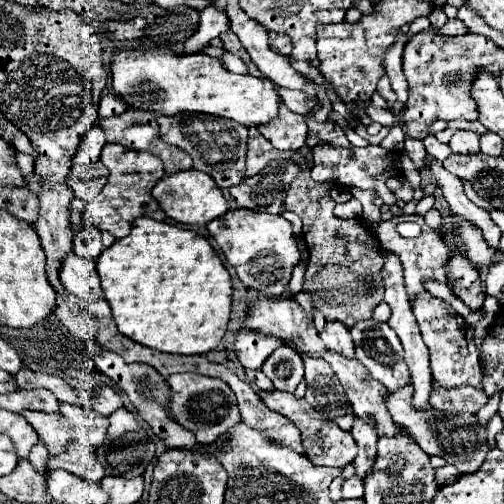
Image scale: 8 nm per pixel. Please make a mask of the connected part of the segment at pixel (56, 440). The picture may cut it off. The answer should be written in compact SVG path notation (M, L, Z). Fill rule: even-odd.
M22 411L22 417L34 427L40 441L48 447L50 455L60 455L64 451L64 445L72 439L72 429L68 427L66 417L60 413Z

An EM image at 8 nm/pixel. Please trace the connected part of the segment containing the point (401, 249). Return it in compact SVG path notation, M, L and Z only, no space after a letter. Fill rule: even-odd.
M400 215L400 217L394 217L390 221L380 221L378 223L378 231L376 231L378 239L380 239L380 245L382 249L386 251L392 251L396 255L400 255L402 259L402 265L404 265L404 279L406 279L406 291L408 291L408 299L416 299L416 295L420 291L426 291L424 289L424 281L428 279L434 279L438 283L446 283L446 265L448 265L448 245L444 243L444 239L440 237L438 231L430 229L424 219L420 215ZM402 221L414 221L422 227L422 235L416 237L416 239L406 239L406 237L400 237L396 233L396 225L402 223Z

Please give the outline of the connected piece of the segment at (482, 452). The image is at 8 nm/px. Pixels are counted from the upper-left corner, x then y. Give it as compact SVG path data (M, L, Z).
M402 387L400 391L386 395L386 407L396 423L400 427L408 427L408 433L414 437L414 441L426 451L428 455L440 455L450 465L454 465L460 473L474 473L484 463L486 453L490 451L486 445L486 429L478 425L476 415L472 413L456 413L446 415L440 411L428 413L428 411L414 411L412 407L412 387Z

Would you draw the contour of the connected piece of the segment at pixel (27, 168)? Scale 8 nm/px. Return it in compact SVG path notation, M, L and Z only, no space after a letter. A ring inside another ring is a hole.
M16 153L16 163L20 167L22 177L28 177L30 171L34 171L34 159L28 157L28 155L24 155L24 153Z

